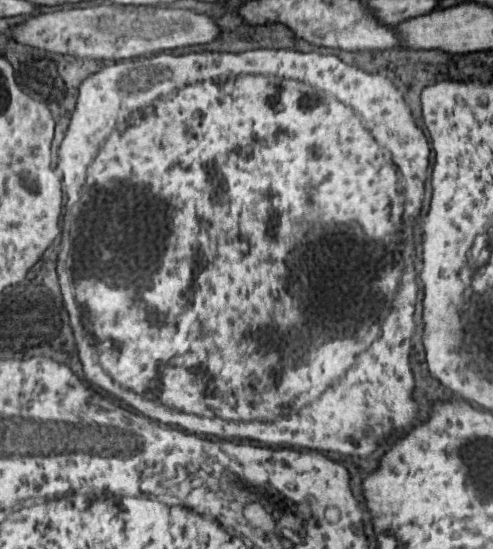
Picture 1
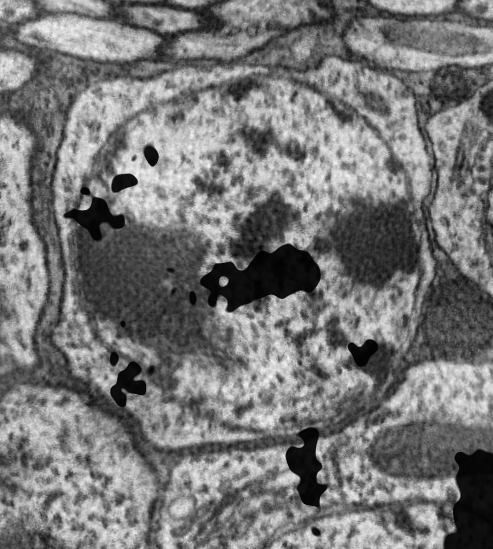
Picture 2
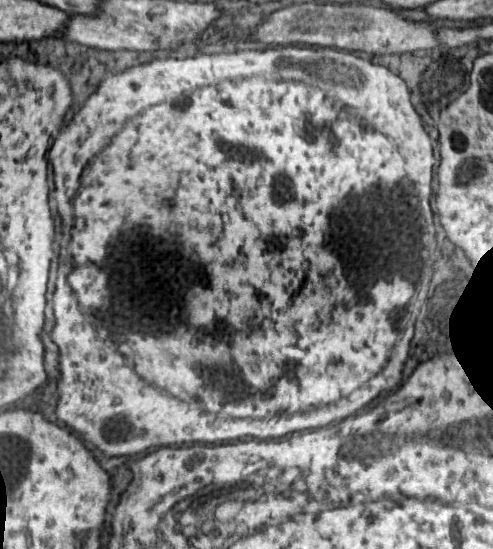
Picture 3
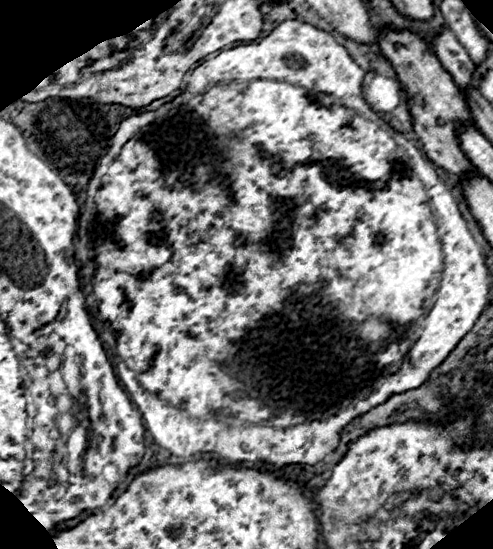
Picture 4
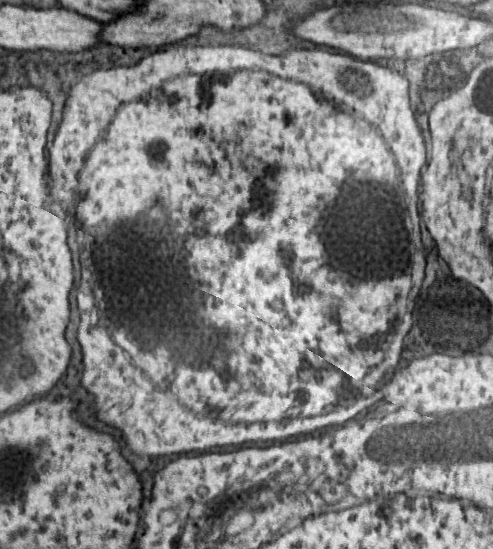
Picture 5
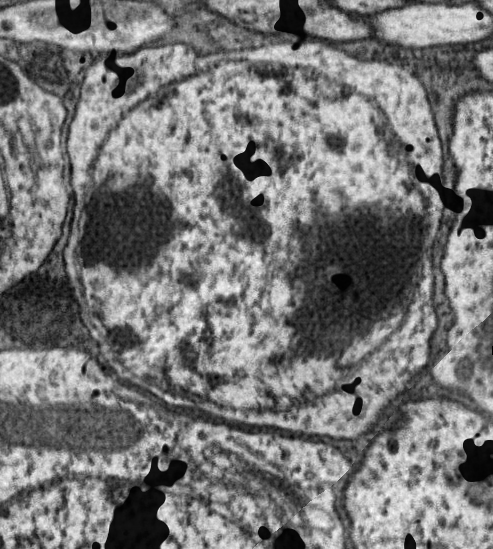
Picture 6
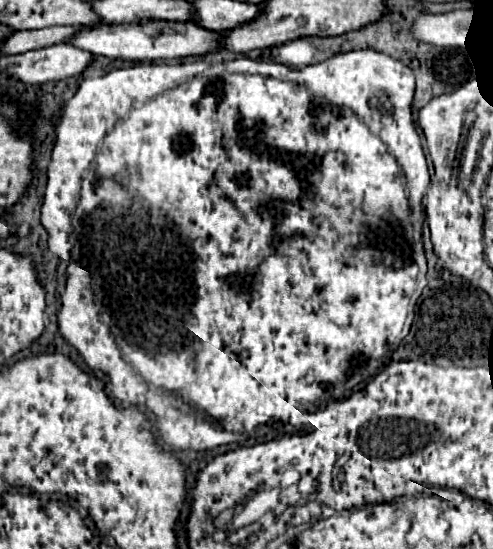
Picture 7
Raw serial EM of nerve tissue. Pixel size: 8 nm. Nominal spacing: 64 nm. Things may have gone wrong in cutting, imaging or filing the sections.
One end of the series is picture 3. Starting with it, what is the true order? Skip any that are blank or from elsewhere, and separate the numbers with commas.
3, 1, 5, 6, 2, 4, 7

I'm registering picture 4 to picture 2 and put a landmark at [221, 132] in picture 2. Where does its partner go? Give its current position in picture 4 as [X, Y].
[381, 200]

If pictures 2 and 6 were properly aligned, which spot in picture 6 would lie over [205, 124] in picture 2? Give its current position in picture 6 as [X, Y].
[296, 103]

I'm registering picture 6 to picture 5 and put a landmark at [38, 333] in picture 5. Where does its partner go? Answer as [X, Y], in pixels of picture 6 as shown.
[473, 318]

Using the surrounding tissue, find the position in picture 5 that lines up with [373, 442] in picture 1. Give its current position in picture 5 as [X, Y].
[125, 445]

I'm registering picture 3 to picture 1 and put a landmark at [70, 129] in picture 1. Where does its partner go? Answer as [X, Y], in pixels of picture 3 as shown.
[421, 125]

